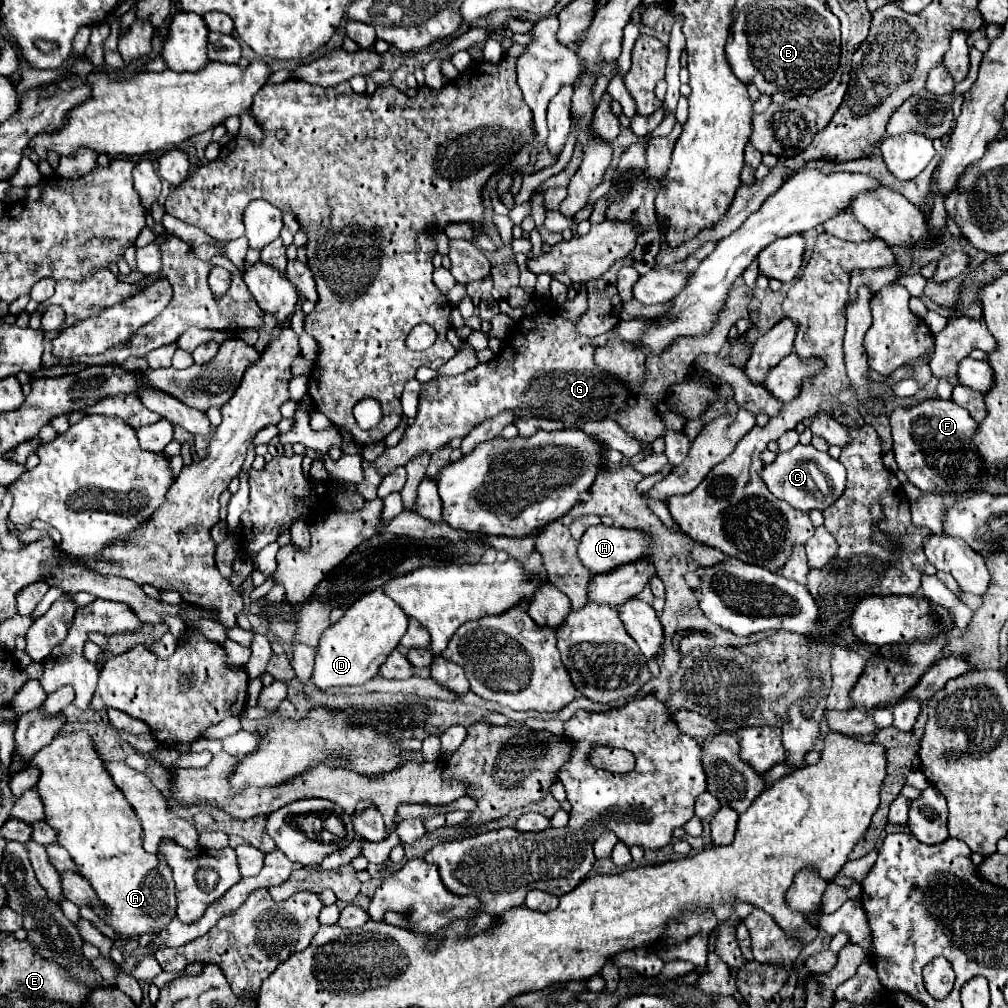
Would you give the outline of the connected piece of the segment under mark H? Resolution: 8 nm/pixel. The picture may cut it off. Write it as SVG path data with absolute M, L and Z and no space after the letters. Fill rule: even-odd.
M599 524L583 534L577 546L577 556L585 568L599 574L649 556L649 544L651 540L639 530Z

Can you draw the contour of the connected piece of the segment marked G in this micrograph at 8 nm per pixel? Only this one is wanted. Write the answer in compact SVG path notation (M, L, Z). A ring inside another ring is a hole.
M553 308L535 314L533 320L521 318L493 360L465 374L437 376L423 384L417 422L407 428L397 446L385 448L375 462L363 460L365 480L357 484L359 494L365 500L377 498L379 480L397 466L405 466L419 452L437 452L453 438L467 436L477 424L505 410L515 412L515 418L539 416L559 420L565 426L617 414L631 392L617 378L597 370L593 352L589 340L581 342L581 336L577 336L573 322L561 318Z

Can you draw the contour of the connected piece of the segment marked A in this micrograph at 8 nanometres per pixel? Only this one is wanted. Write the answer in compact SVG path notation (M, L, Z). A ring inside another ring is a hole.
M71 734L71 736L55 736L55 740L41 748L29 764L41 768L41 778L37 782L37 790L45 804L47 824L57 832L59 844L69 850L71 860L77 866L77 872L85 876L99 900L99 906L91 906L93 912L117 932L119 938L139 938L147 932L153 932L153 938L159 936L163 928L175 918L177 898L173 884L173 870L163 864L155 854L143 850L143 830L141 824L125 800L121 790L113 784L111 776L105 772L103 762L99 760L93 742L87 734Z

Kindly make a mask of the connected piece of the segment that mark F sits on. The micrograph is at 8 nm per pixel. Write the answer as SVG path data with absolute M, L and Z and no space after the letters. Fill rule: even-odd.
M931 398L909 408L895 408L889 422L897 466L919 490L963 494L981 476L983 464L971 442L977 422L953 400Z

